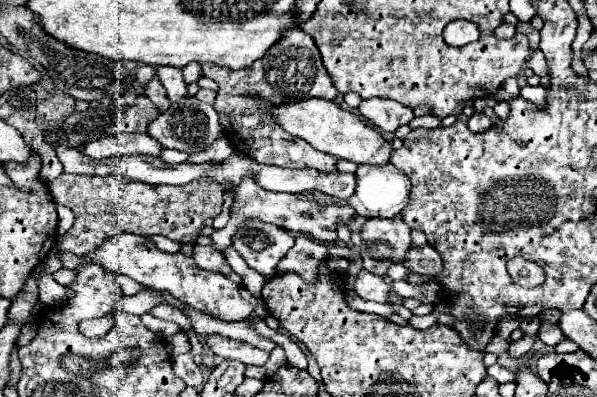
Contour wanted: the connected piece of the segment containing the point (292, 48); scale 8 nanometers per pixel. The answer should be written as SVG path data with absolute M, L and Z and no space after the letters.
M291 28L291 32L283 32L283 38L263 60L257 60L255 64L233 70L219 64L203 64L203 74L207 78L213 78L219 84L219 92L215 98L213 108L219 112L219 124L225 132L225 136L233 142L235 150L245 152L259 164L271 164L271 166L283 166L283 168L315 168L319 172L337 172L337 160L335 156L327 152L319 152L311 148L305 140L299 140L283 128L279 128L271 116L267 116L259 106L245 98L247 94L257 94L263 98L269 98L271 102L283 102L287 98L327 98L333 100L337 96L335 86L331 84L331 78L327 76L327 70L323 68L321 54L309 34L305 34L301 28Z

